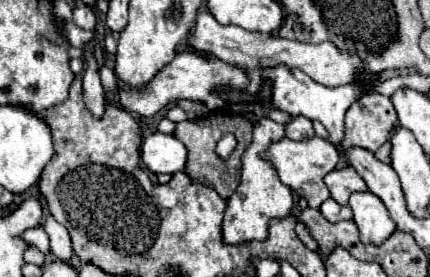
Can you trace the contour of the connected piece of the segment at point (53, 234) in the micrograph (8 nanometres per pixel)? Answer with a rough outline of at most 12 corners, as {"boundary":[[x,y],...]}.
{"boundary":[[51,215],[43,229],[51,239],[51,253],[71,261],[73,247],[67,229]]}

